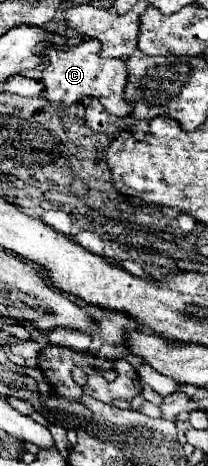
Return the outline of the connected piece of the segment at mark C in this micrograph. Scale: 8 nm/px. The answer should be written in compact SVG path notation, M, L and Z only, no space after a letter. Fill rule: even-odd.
M84 40L78 46L72 46L68 50L56 50L56 48L46 48L44 58L44 70L40 82L44 84L44 96L46 100L56 106L58 110L64 110L72 104L82 102L82 98L94 96L102 102L104 110L112 116L128 116L132 112L132 106L122 98L124 84L126 84L126 64L124 60L116 58L98 58L100 42L96 40Z

